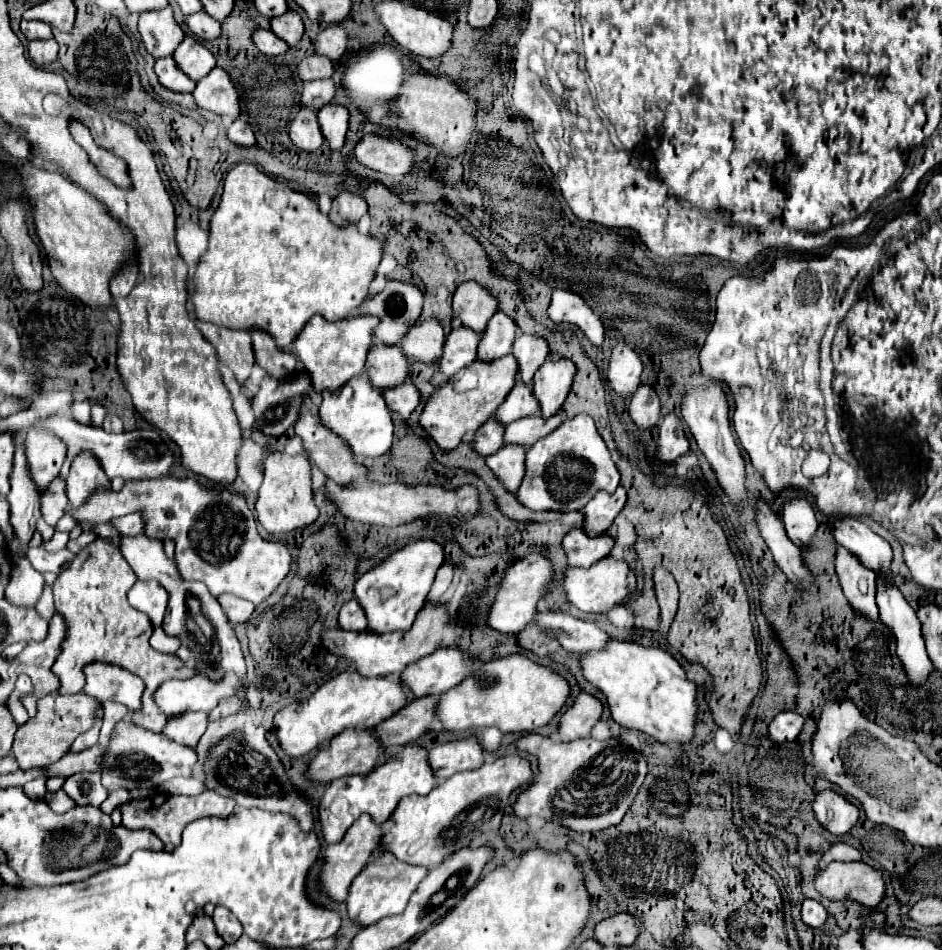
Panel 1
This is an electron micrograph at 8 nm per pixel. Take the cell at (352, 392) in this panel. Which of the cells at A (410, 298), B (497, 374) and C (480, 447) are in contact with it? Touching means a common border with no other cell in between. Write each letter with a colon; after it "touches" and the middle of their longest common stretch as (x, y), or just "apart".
A: apart
B: apart
C: apart

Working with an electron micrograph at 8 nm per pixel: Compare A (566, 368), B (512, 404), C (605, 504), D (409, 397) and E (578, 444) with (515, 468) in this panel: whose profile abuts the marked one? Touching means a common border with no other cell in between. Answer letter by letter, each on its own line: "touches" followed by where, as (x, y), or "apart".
A: apart
B: apart
C: apart
D: apart
E: touches (524, 472)

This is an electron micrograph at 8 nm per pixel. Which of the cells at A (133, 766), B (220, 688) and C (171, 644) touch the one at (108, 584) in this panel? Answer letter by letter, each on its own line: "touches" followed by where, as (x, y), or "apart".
A: touches (142, 727)
B: touches (159, 686)
C: touches (154, 648)

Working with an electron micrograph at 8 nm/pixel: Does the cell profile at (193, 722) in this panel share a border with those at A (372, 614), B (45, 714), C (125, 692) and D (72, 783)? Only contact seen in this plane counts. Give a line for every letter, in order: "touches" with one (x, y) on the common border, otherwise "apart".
A: apart
B: apart
C: apart
D: apart

